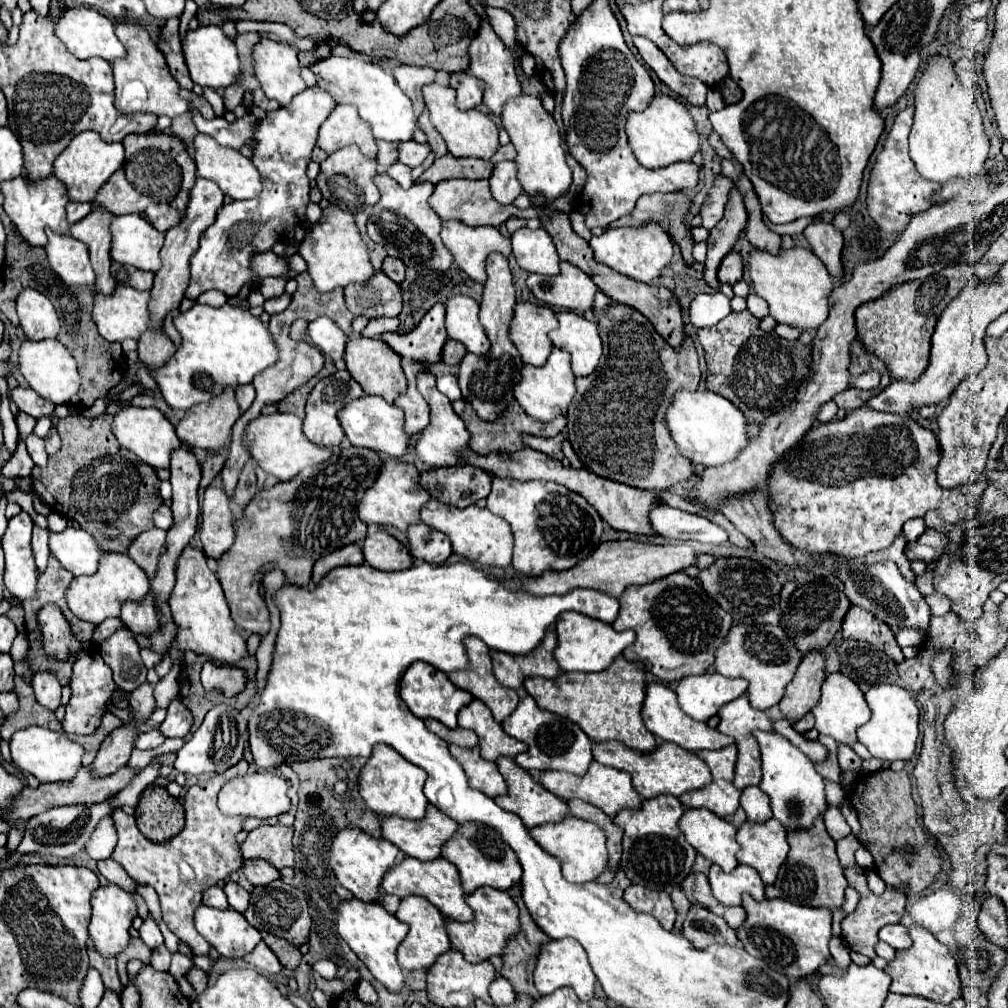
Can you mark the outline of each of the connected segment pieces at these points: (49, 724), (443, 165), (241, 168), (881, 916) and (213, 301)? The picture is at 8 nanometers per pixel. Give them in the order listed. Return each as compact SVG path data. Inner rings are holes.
M16 676L16 694L18 694L18 702L20 702L20 708L18 712L8 718L2 726L2 738L8 742L8 738L16 732L16 730L22 730L22 728L28 728L28 726L42 726L42 728L60 728L60 724L56 722L54 714L50 710L46 710L44 706L40 706L34 698L34 692L32 692L32 686L26 684L22 678Z
M446 154L444 158L436 160L420 180L428 180L432 184L438 184L448 178L470 178L470 180L482 180L490 178L494 170L492 162L484 162L480 158L454 158L452 154Z
M196 134L194 144L194 160L198 166L198 176L214 180L224 194L228 194L232 200L248 200L260 194L262 182L256 166L252 164L250 158L244 158L238 150L226 148L226 146L216 146L214 138L208 138L206 134Z
M854 866L854 868L846 868L844 870L844 876L848 880L848 884L860 892L860 902L858 902L858 908L848 914L844 920L842 920L842 938L846 940L846 944L868 956L868 958L876 958L876 952L874 952L874 946L878 942L878 930L886 924L894 924L894 922L900 922L900 918L904 916L904 906L906 906L906 895L902 895L896 892L892 888L882 894L882 896L876 896L868 890L868 882L866 882L866 870L860 868L860 866Z
M210 290L210 292L204 292L204 294L200 294L200 298L198 298L198 304L208 304L208 306L222 306L222 304L226 304L228 302L228 296L226 294L220 294L220 292L216 292L216 290Z

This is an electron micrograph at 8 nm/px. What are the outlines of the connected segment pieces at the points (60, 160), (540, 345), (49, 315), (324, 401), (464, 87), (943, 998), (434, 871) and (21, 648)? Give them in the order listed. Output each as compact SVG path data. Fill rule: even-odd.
M86 130L72 138L68 148L64 148L54 162L54 176L62 180L68 188L72 202L92 202L100 190L100 186L122 166L124 162L124 146L120 142L106 144L100 134Z
M532 302L516 304L508 336L512 338L512 344L518 348L524 364L544 366L552 350L548 332L556 326L556 314L548 306L536 306Z
M22 290L16 302L16 310L20 326L30 340L56 338L60 330L60 320L52 302L44 294L36 290Z
M344 370L344 372L336 372L328 378L322 378L314 390L310 392L308 400L306 400L306 418L304 418L304 426L302 426L302 432L304 436L308 436L310 442L314 444L320 444L320 446L328 446L328 448L338 448L340 442L344 440L344 432L342 432L342 426L336 418L336 412L340 408L344 408L350 400L354 398L360 398L364 394L364 390L360 388L360 384Z
M454 72L450 76L450 86L456 90L456 106L460 110L470 110L482 104L484 82L468 72Z
M910 926L910 936L914 944L906 950L898 950L898 956L892 962L888 962L888 966L884 968L884 972L892 978L890 992L904 994L904 996L920 996L940 1004L948 1004L960 998L962 996L960 976L948 948L940 944L928 930L922 930L920 926Z
M406 856L400 864L392 866L392 870L388 870L388 874L384 874L384 878L386 880L382 880L382 888L388 894L396 894L400 898L406 898L406 896L412 896L412 894L422 896L430 904L434 904L448 918L454 918L454 920L460 920L460 922L472 920L472 910L466 904L466 894L464 894L462 884L460 884L458 870L446 858L436 858L436 860L430 860L430 862L422 862L422 860L416 860L412 856Z
M18 634L18 636L14 638L14 644L12 644L12 650L10 650L10 656L12 656L14 660L22 660L24 654L26 654L26 650L28 650L26 636L24 636L24 634Z

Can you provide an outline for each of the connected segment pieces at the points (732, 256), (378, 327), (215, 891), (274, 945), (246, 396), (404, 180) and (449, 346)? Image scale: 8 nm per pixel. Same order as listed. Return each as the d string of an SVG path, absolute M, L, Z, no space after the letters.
M730 252L718 270L718 280L722 284L736 284L742 280L742 258L738 252Z
M376 318L376 320L370 320L368 326L360 332L360 336L366 336L366 338L376 338L378 334L382 332L396 332L398 330L398 318Z
M212 886L204 892L204 904L206 906L212 906L212 908L220 908L220 910L228 910L228 900L226 900L226 894L222 888L218 886Z
M262 932L262 940L264 940L264 942L270 946L270 950L278 956L278 960L280 960L280 964L282 964L284 968L290 968L290 970L296 970L296 968L298 968L302 954L300 954L300 950L298 950L296 946L292 946L290 942L286 942L286 940L282 940L282 938L276 938L276 936L268 934L268 932Z
M246 384L246 386L238 386L236 388L236 402L240 406L240 410L248 410L250 404L254 400L254 386L252 384Z
M396 162L396 164L392 164L388 170L386 170L402 188L408 188L408 186L412 186L412 176L410 176L410 172L412 172L412 168L408 168L408 166L404 166L402 162Z
M448 340L446 346L444 346L444 352L442 352L442 360L450 366L456 366L460 364L460 360L466 356L466 348L460 344L460 342L454 342L454 340Z

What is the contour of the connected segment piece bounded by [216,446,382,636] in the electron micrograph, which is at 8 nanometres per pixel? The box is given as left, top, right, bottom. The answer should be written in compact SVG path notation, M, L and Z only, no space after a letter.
M350 446L350 448L340 450L338 458L334 454L328 462L324 462L320 466L312 466L308 470L302 470L296 478L278 482L270 490L262 490L260 494L256 494L256 498L244 508L244 514L252 518L252 526L240 526L236 530L236 542L224 556L220 556L218 572L216 572L216 576L222 584L222 590L226 594L226 600L230 604L232 620L240 628L244 628L250 634L254 632L260 636L266 636L270 630L268 608L266 608L264 600L260 598L260 592L258 592L260 586L254 586L254 582L260 584L260 580L264 578L264 572L280 568L282 572L286 572L288 584L296 584L296 586L304 588L310 582L312 566L320 556L330 554L332 550L338 550L340 546L358 542L366 536L368 526L360 520L348 520L348 510L354 508L356 502L364 496L366 488L374 484L380 466L382 466L382 460L376 452L372 452L368 448Z

